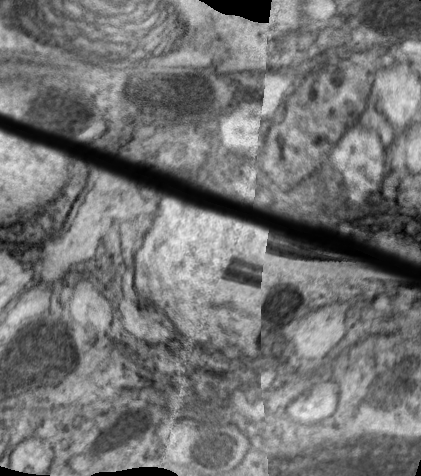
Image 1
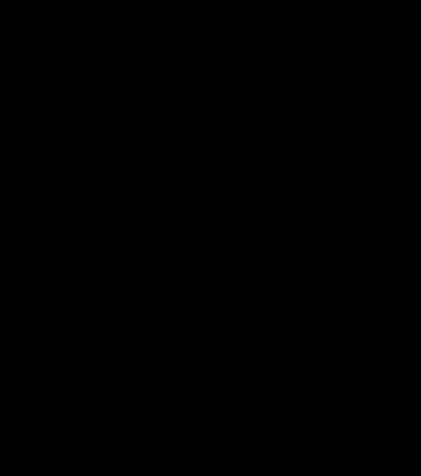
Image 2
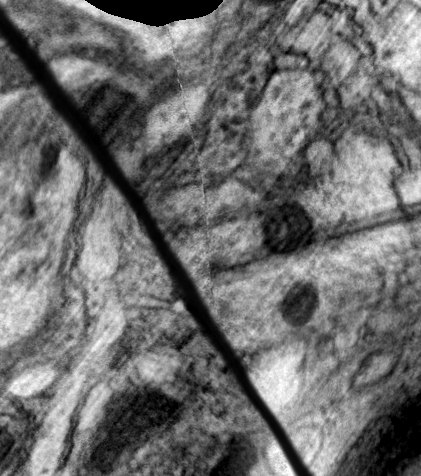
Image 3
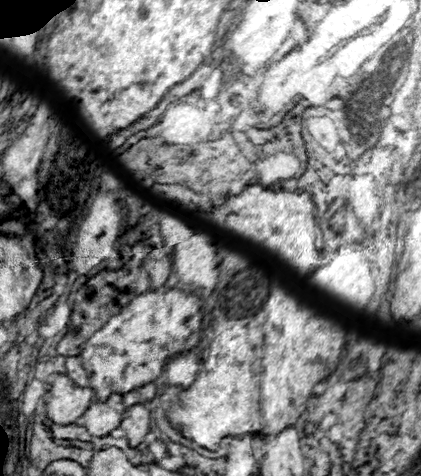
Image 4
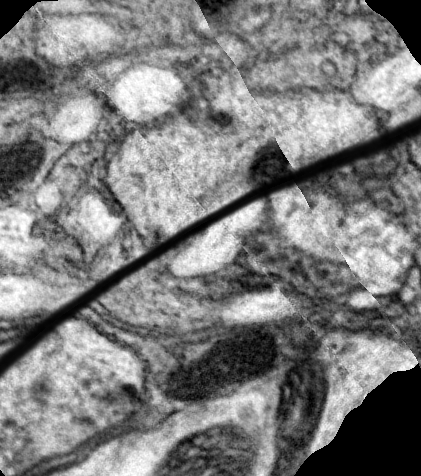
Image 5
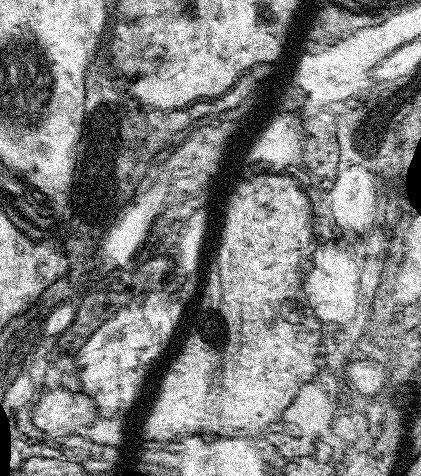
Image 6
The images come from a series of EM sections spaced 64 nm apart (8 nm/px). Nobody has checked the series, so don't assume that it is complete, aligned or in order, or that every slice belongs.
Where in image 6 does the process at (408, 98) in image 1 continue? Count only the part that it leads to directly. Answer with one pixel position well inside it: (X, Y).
(59, 415)

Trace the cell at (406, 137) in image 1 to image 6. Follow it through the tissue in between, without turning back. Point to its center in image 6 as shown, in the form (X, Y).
(112, 433)

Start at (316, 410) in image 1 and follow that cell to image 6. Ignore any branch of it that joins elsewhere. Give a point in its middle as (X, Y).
(368, 376)

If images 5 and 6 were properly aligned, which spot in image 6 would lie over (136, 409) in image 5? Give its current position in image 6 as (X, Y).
(110, 68)

